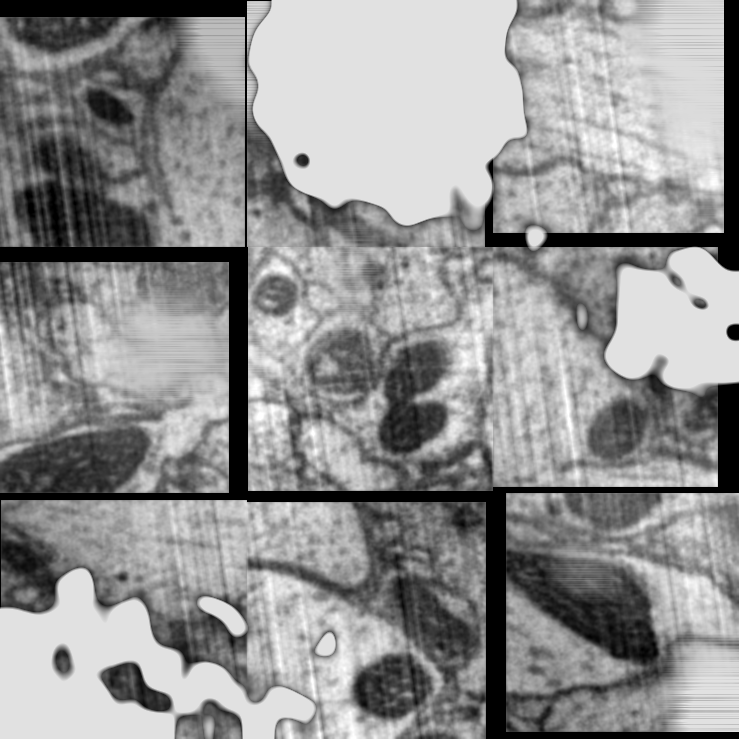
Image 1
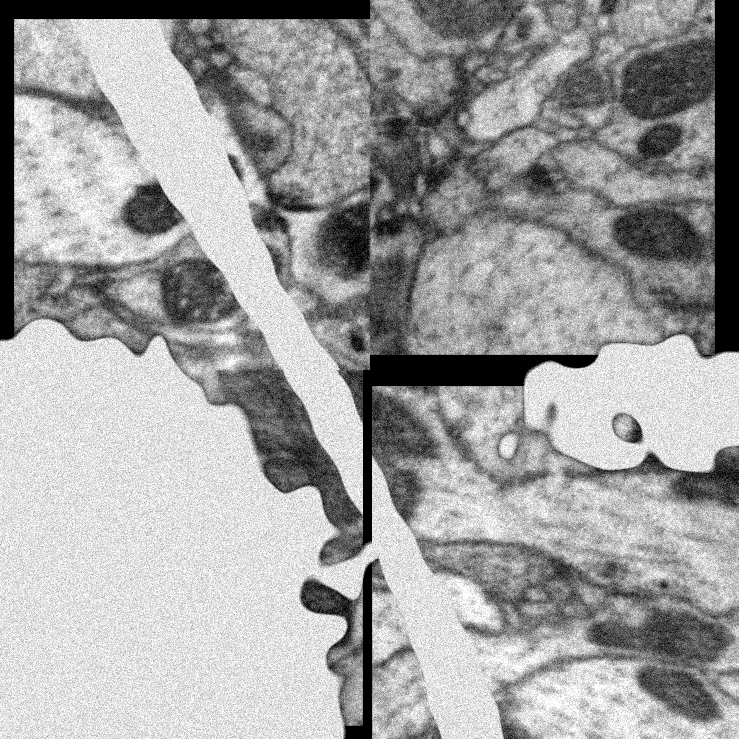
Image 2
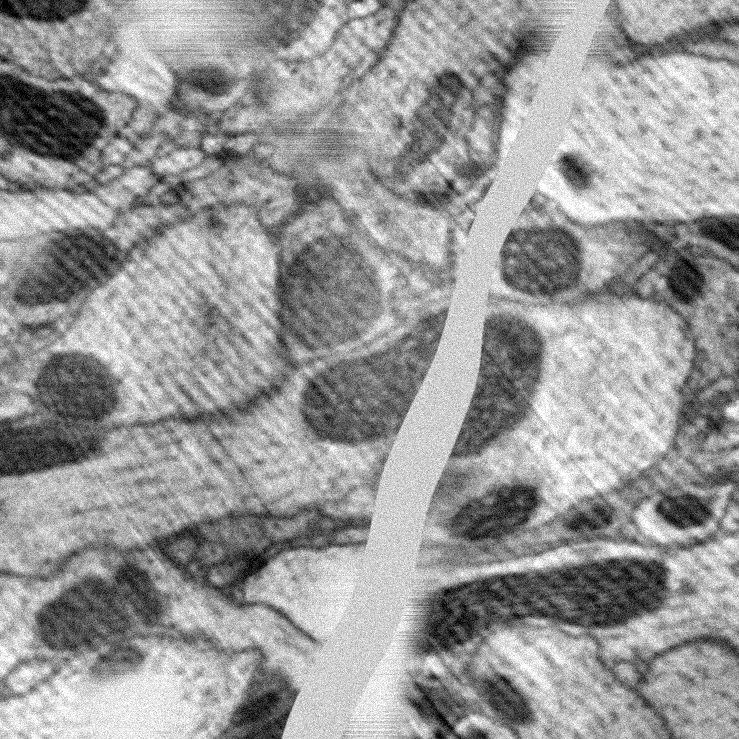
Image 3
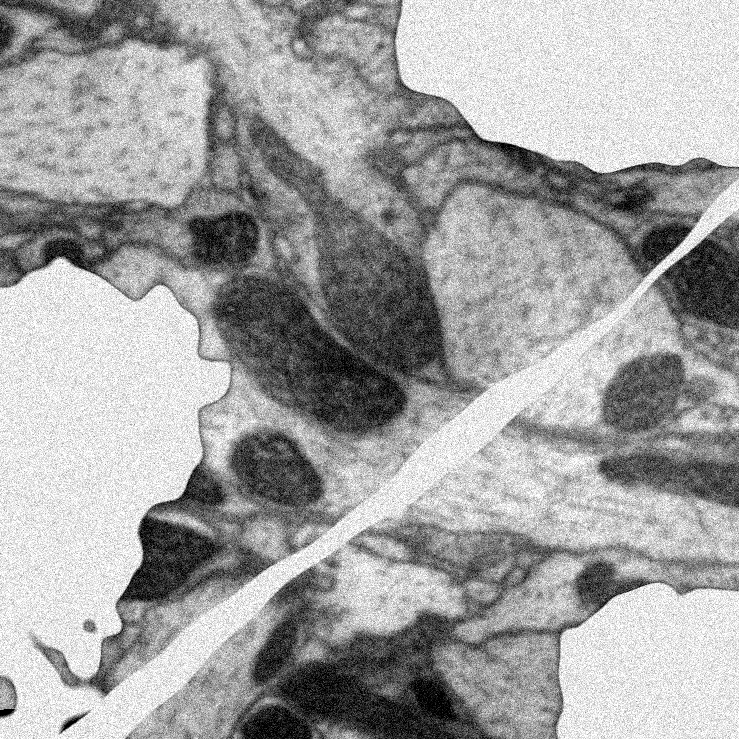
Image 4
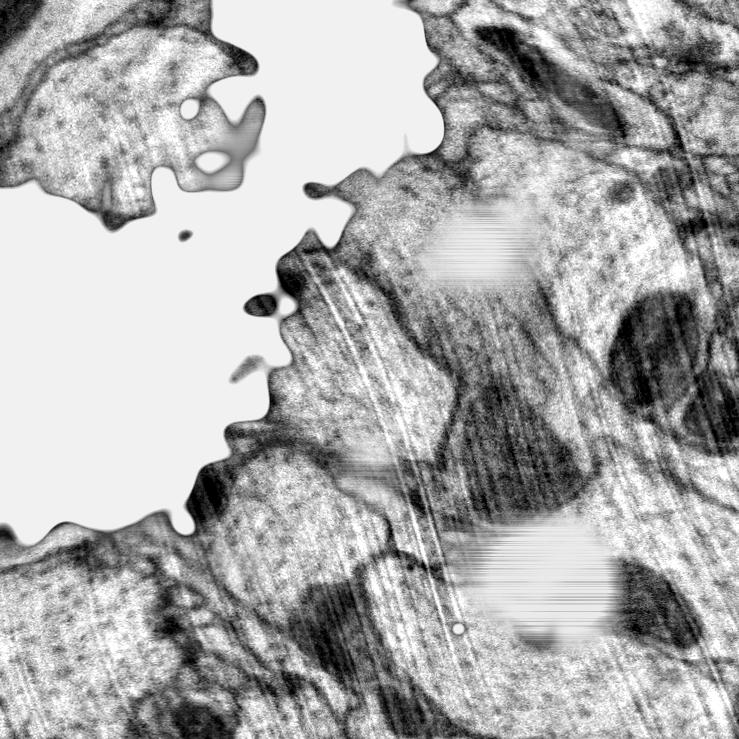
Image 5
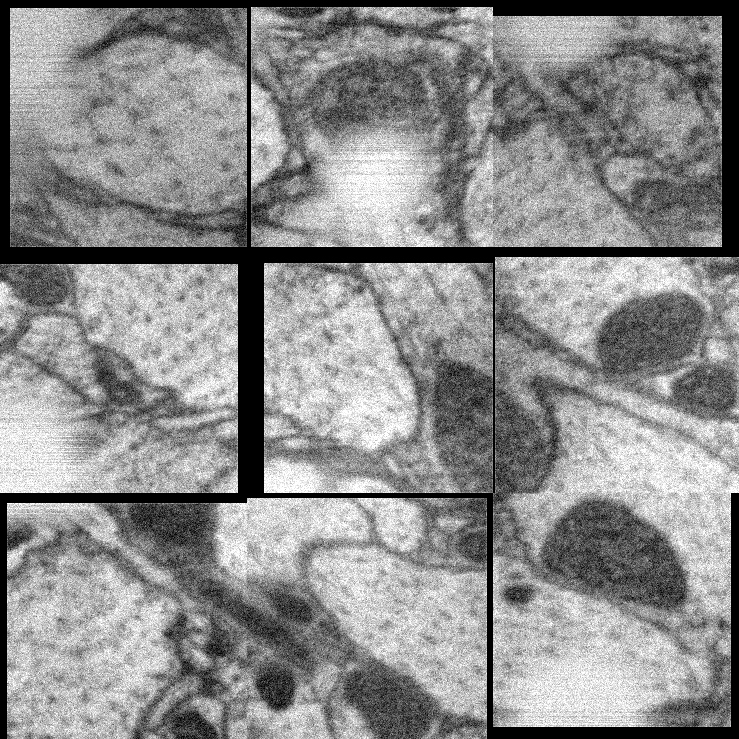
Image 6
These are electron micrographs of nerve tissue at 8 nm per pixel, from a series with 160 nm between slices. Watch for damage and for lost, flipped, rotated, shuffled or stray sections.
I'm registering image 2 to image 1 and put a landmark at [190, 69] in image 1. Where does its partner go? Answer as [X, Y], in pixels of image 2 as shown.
[422, 286]

